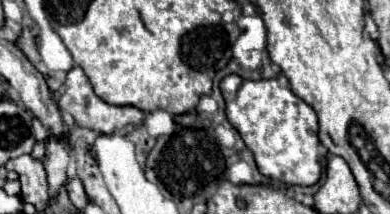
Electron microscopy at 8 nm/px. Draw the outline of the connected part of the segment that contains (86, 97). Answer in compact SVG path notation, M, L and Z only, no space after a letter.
M73 66L67 74L67 80L65 80L65 92L59 100L61 108L65 112L69 112L73 118L75 118L75 124L77 126L87 126L87 128L93 128L97 132L113 132L115 128L119 126L125 126L125 124L139 124L143 122L143 112L135 106L113 106L113 104L107 104L105 100L101 100L95 92L93 92L93 86L89 82L89 78L85 76L85 72L79 68L79 66Z

